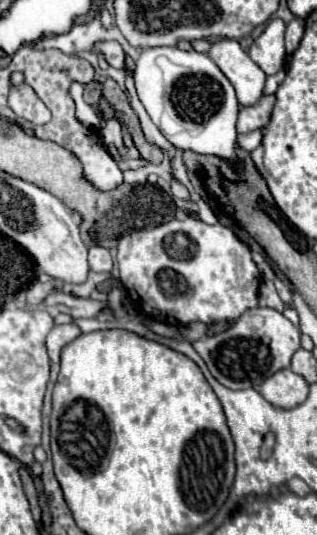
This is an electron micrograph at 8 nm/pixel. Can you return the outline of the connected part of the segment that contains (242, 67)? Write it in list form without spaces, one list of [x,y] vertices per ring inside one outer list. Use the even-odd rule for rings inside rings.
[[[216,40],[212,42],[208,56],[222,70],[236,90],[236,98],[242,106],[250,106],[262,98],[266,74],[252,62],[242,50],[238,40]]]

